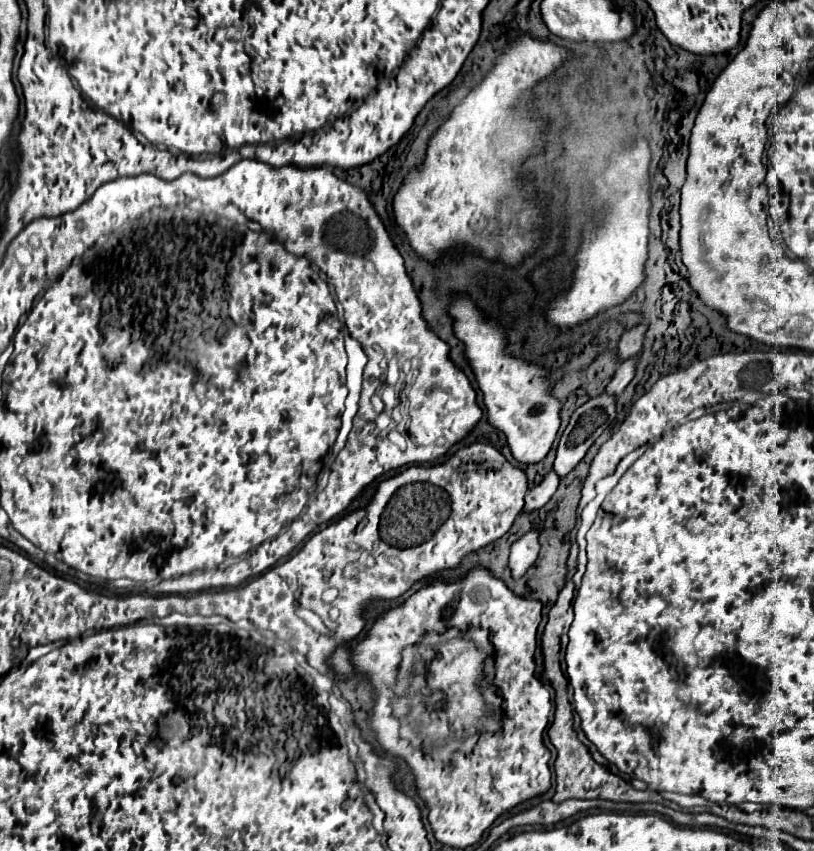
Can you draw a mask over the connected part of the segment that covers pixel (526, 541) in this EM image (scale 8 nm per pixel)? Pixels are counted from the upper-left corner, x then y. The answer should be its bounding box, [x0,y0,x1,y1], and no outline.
[509,530,539,578]

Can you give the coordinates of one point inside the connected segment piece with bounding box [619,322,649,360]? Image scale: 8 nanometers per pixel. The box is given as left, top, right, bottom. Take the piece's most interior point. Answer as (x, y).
(631, 342)

